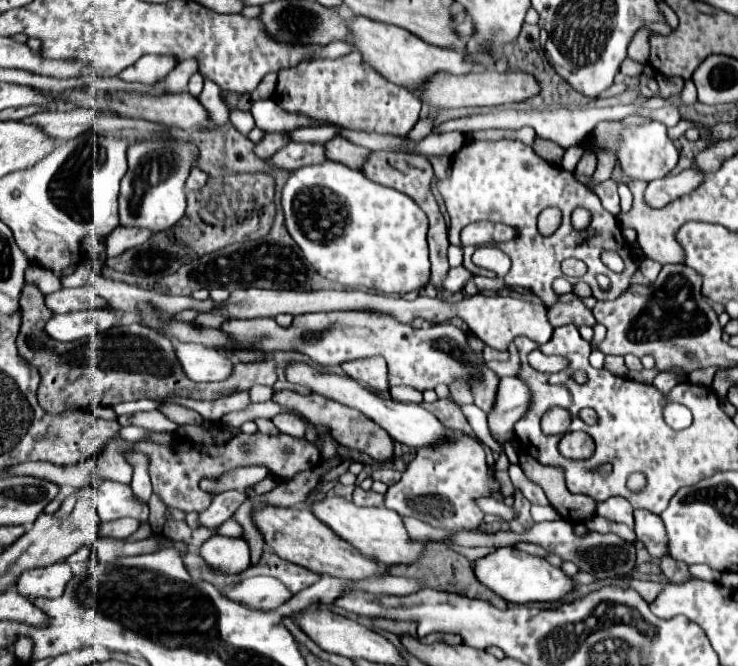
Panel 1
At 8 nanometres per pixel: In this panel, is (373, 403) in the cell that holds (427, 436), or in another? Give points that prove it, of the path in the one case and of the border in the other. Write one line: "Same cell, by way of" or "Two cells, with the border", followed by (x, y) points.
Same cell, by way of (395, 416)

